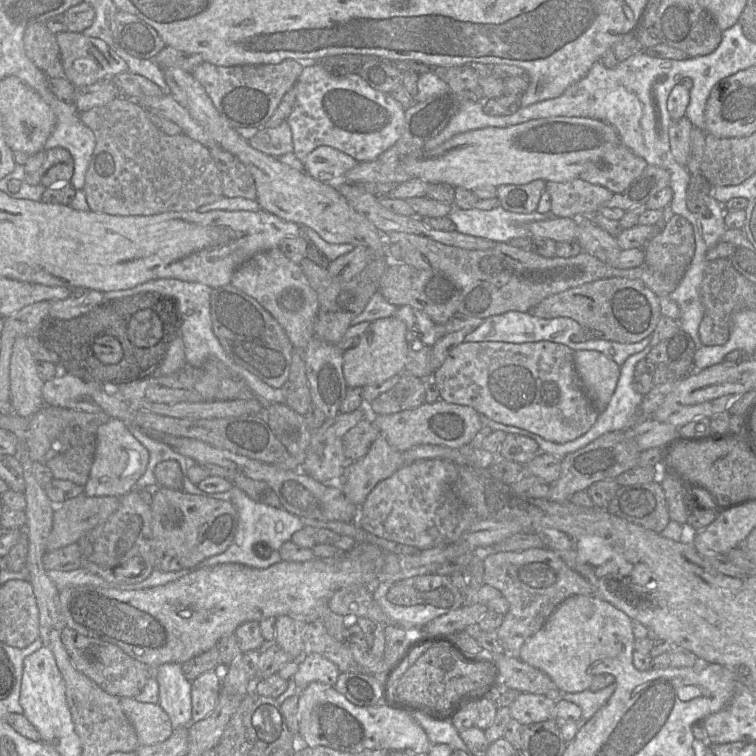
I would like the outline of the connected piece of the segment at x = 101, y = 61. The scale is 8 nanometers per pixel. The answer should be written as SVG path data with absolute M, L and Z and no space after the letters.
M68 31L57 34L56 38L60 49L64 77L75 87L91 85L102 79L113 78L120 73L127 72L126 62L99 38Z

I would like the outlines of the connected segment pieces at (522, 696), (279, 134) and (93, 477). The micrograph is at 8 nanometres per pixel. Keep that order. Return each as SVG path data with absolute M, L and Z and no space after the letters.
M520 692L509 706L510 715L520 724L557 720L556 703L553 698L529 692Z
M286 121L272 128L261 127L248 142L256 150L277 158L293 152L292 132Z
M111 418L99 426L93 464L84 495L88 497L122 497L134 489L138 479L146 471L149 451L129 430L129 423L118 418Z

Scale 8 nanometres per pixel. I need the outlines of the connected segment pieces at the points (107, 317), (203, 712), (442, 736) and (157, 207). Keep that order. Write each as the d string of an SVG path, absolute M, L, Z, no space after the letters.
M142 291L133 295L105 300L91 311L71 319L44 317L37 336L42 345L54 351L67 374L101 386L119 386L142 380L159 373L168 348L181 335L182 317L176 297L155 291Z
M222 671L204 672L191 682L192 722L206 718L216 707L222 686Z
M411 712L413 719L424 729L431 744L447 744L454 750L470 753L451 721L436 721L418 712Z
M118 96L103 106L94 107L88 111L80 112L79 117L81 121L93 131L96 139L96 145L91 156L85 175L84 186L82 188L86 196L89 210L112 215L153 215L168 211L197 210L200 206L213 203L223 196L222 172L217 168L215 161L210 154L210 149L184 133L176 135L163 133L151 122L148 112L127 98L127 96Z

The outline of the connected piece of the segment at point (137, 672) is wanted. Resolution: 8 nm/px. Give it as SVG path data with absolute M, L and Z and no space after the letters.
M65 627L61 633L61 641L67 650L75 668L94 681L100 688L118 698L134 698L147 684L148 679L154 676L154 670L146 664L135 660L114 644L86 637L75 630Z

